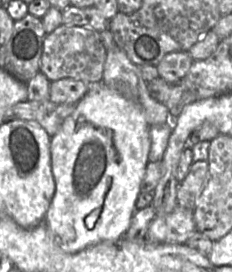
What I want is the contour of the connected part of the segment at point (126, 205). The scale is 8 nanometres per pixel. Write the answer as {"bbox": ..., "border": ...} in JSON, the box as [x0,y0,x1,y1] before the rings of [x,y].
{"bbox":[44,82,151,254],"border":[[[102,82],[89,84],[91,86],[87,93],[76,103],[74,111],[64,120],[50,142],[55,191],[44,223],[54,245],[68,254],[124,237],[136,211],[135,202],[141,192],[151,147],[150,125],[143,108]]]}

